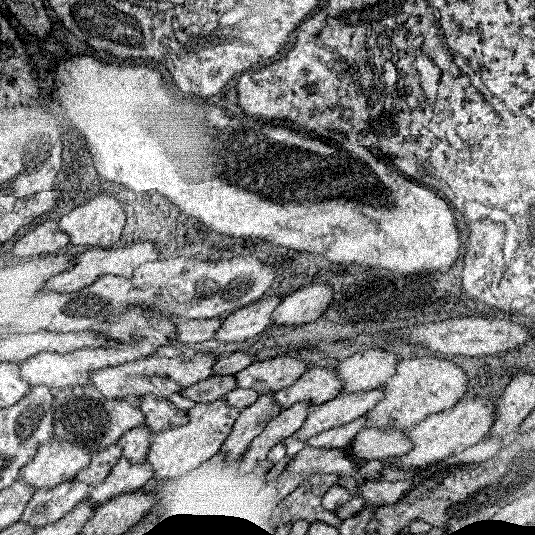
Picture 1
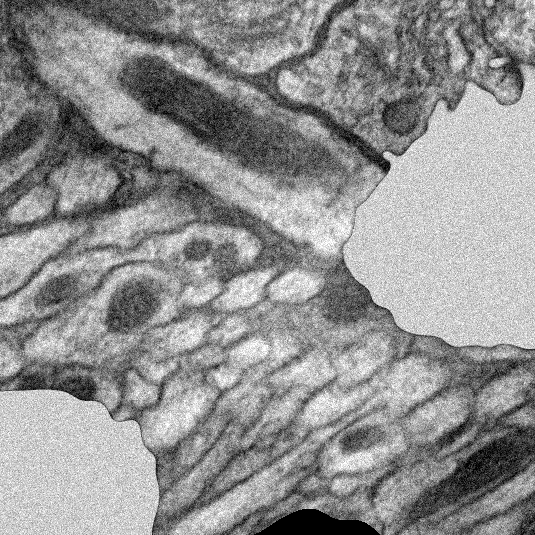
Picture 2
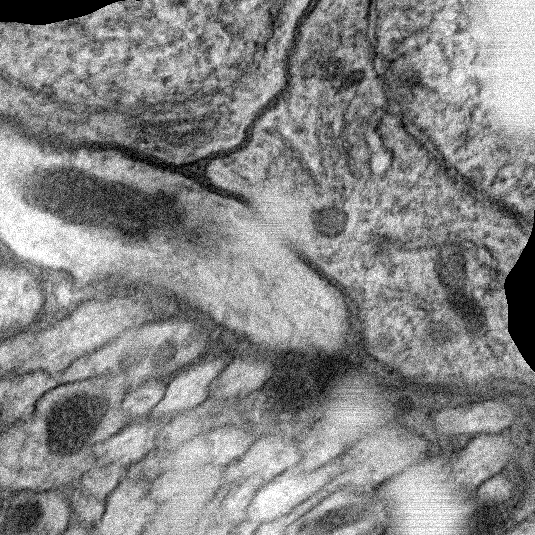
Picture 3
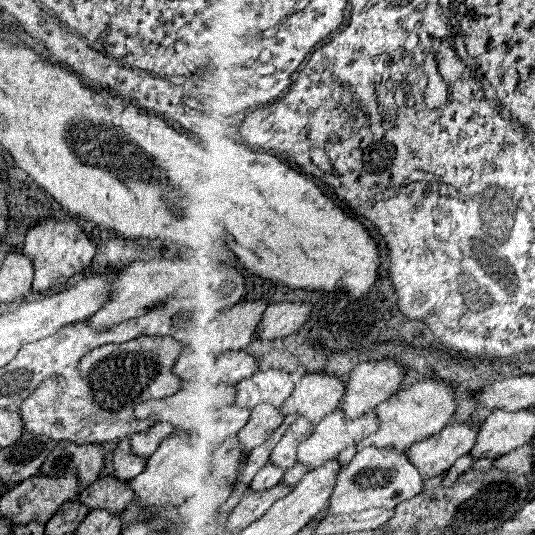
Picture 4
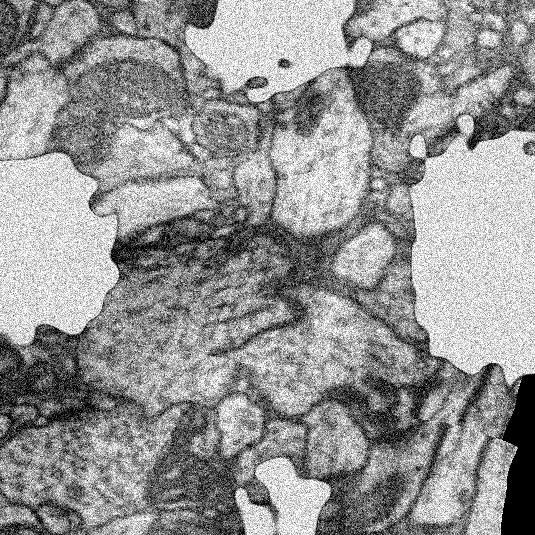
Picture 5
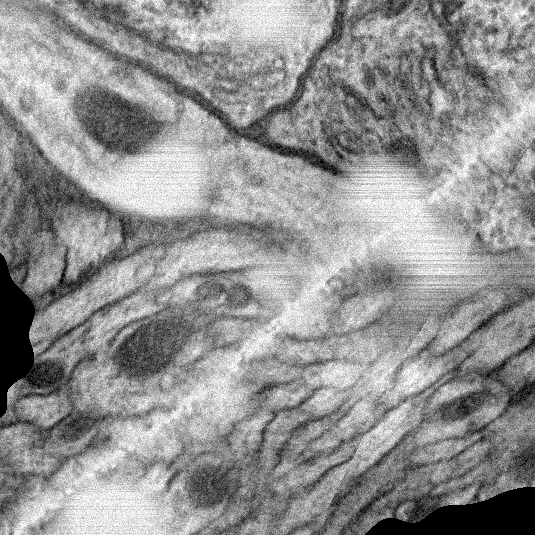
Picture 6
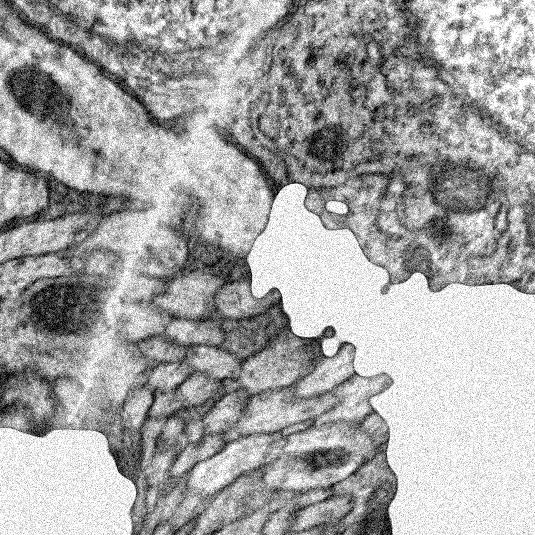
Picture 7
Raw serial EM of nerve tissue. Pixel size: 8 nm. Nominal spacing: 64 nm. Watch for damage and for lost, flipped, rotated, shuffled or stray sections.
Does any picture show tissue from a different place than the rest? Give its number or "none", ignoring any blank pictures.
5

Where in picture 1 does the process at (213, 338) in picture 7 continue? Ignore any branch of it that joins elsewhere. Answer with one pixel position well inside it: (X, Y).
(230, 365)

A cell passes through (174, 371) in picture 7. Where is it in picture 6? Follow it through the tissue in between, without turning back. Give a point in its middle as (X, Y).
(284, 397)

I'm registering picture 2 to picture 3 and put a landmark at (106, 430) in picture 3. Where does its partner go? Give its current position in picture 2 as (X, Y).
(169, 313)

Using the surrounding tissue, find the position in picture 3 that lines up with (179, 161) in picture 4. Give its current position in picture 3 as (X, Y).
(139, 186)

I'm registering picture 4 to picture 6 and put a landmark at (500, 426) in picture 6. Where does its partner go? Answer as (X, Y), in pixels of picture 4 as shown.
(421, 502)

